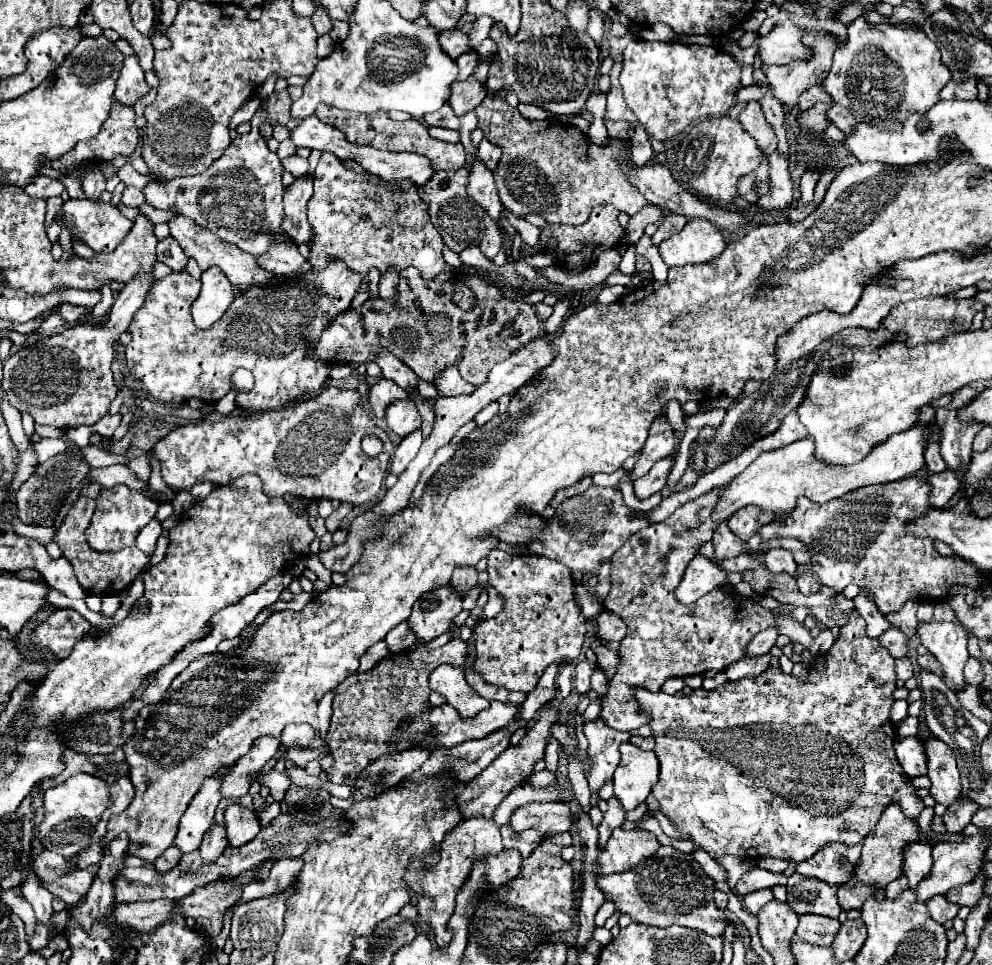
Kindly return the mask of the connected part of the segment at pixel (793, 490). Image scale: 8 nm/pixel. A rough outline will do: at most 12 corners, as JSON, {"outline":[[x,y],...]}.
{"outline":[[938,424],[826,466],[814,440],[760,454],[720,494],[714,522],[752,504],[792,512],[912,476]]}

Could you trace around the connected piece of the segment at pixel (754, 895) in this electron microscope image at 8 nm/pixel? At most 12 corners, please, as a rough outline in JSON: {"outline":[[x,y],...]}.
{"outline":[[770,888],[744,896],[750,914],[758,914],[766,902],[774,900]]}

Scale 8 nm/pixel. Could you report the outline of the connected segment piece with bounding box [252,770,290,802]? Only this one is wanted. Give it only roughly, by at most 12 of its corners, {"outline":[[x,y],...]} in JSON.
{"outline":[[260,770],[252,782],[266,786],[276,802],[284,800],[290,778],[278,770]]}

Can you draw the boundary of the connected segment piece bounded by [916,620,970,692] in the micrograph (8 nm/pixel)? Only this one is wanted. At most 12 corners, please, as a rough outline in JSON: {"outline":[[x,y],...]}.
{"outline":[[956,622],[920,624],[916,636],[942,666],[944,684],[966,686],[968,636]]}

